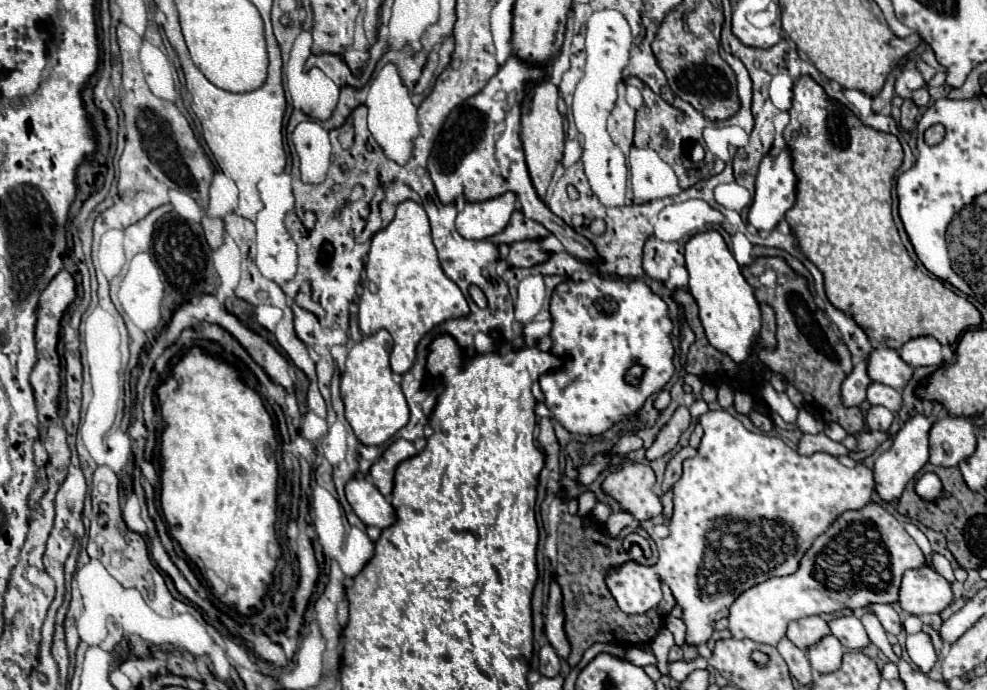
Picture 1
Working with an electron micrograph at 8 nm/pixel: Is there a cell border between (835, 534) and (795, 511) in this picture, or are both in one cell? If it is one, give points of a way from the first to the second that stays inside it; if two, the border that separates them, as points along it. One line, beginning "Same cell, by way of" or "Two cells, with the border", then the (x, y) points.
Two cells, with the border (808, 550), (812, 546), (813, 540), (818, 535), (821, 535), (821, 532), (826, 531), (829, 524), (832, 524), (838, 515), (849, 510)

